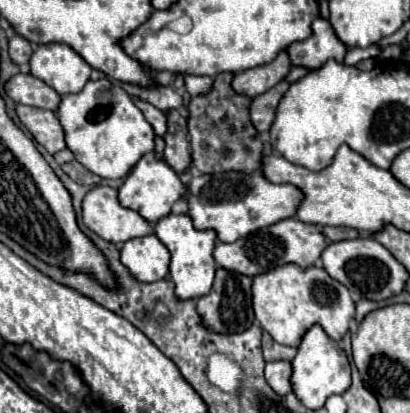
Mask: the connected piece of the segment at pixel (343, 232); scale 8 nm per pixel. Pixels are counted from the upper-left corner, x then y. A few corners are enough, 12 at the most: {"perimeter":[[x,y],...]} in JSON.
{"perimeter":[[324,227],[330,241],[356,239],[360,233],[348,227]]}

